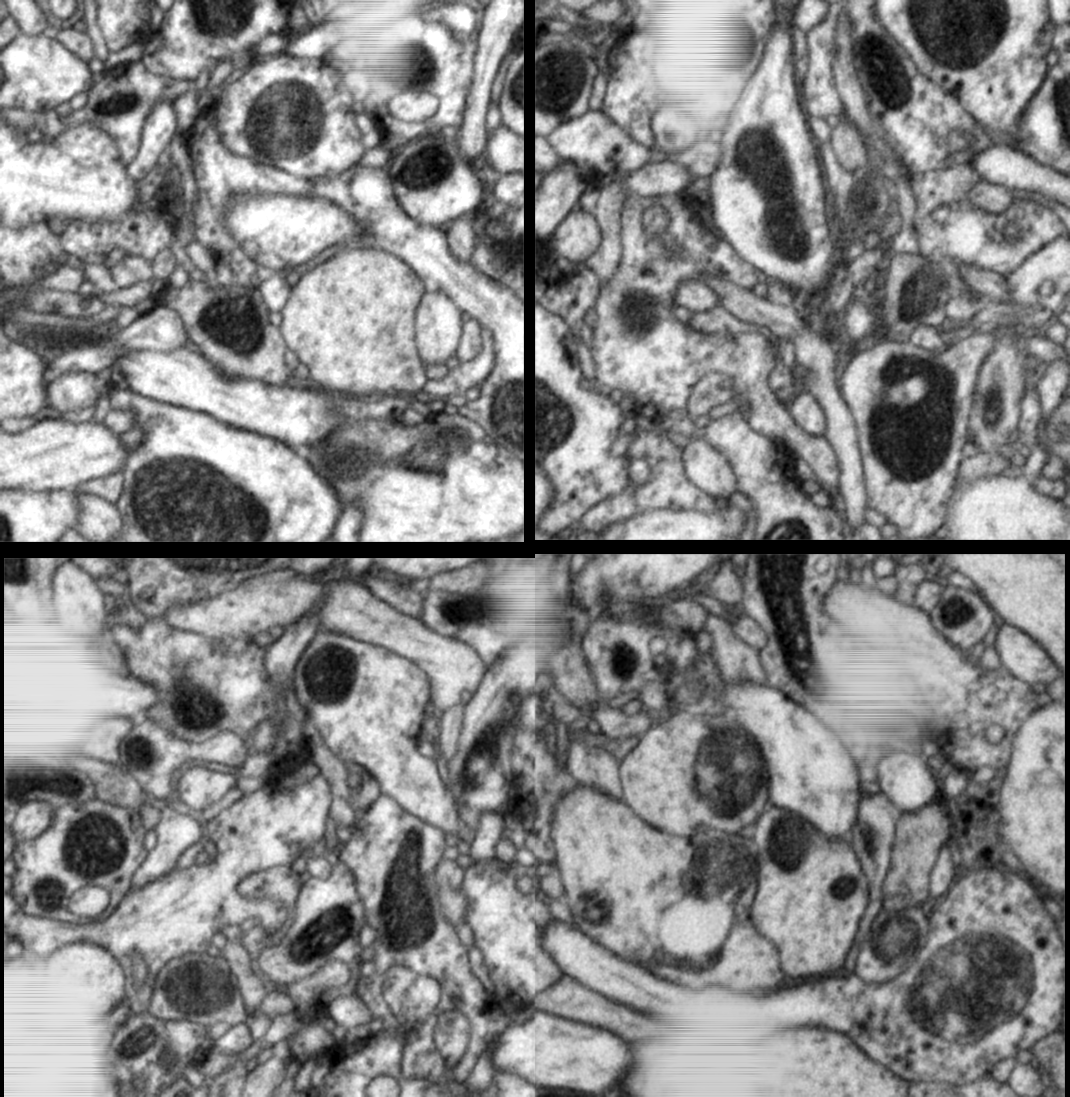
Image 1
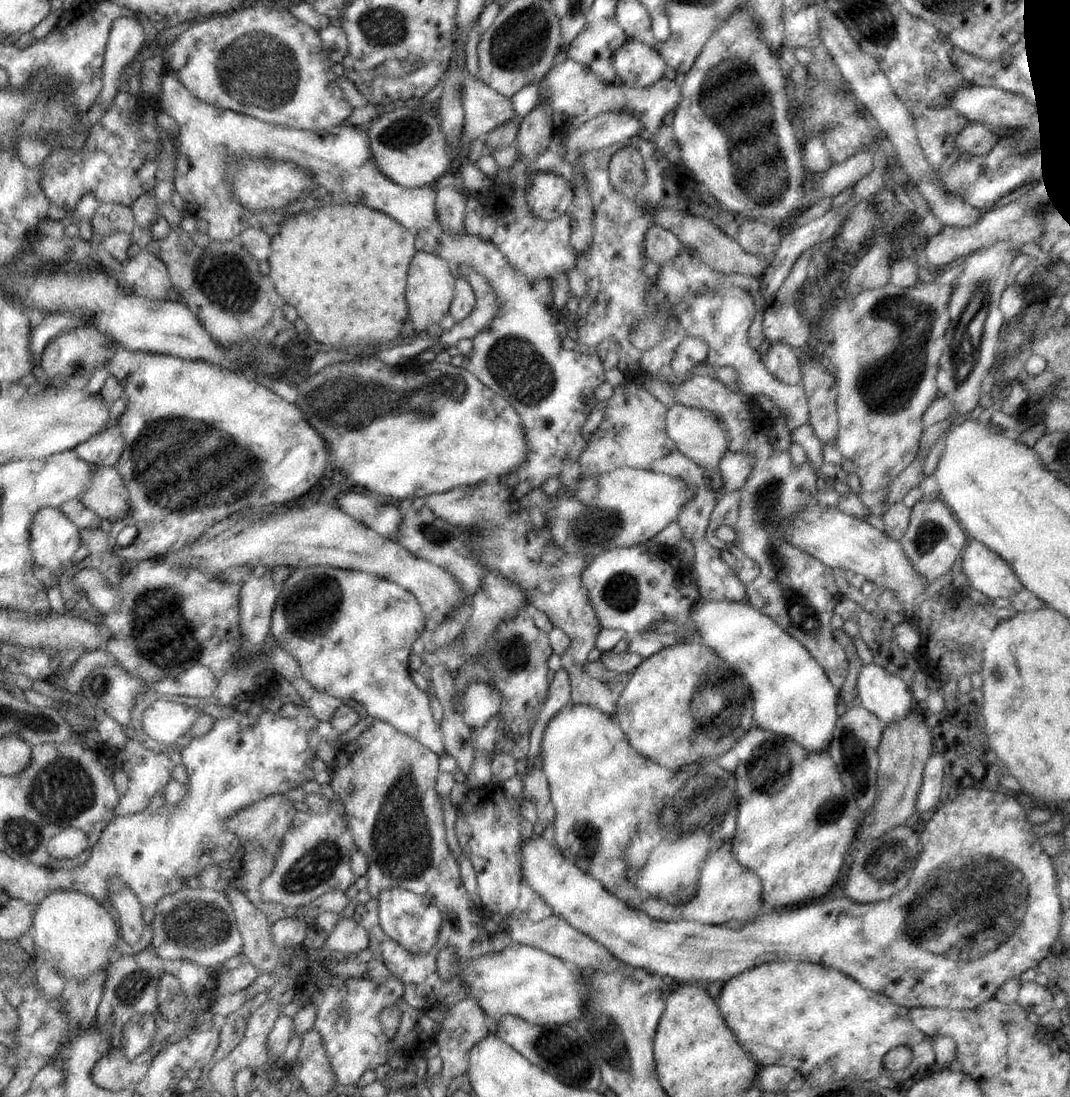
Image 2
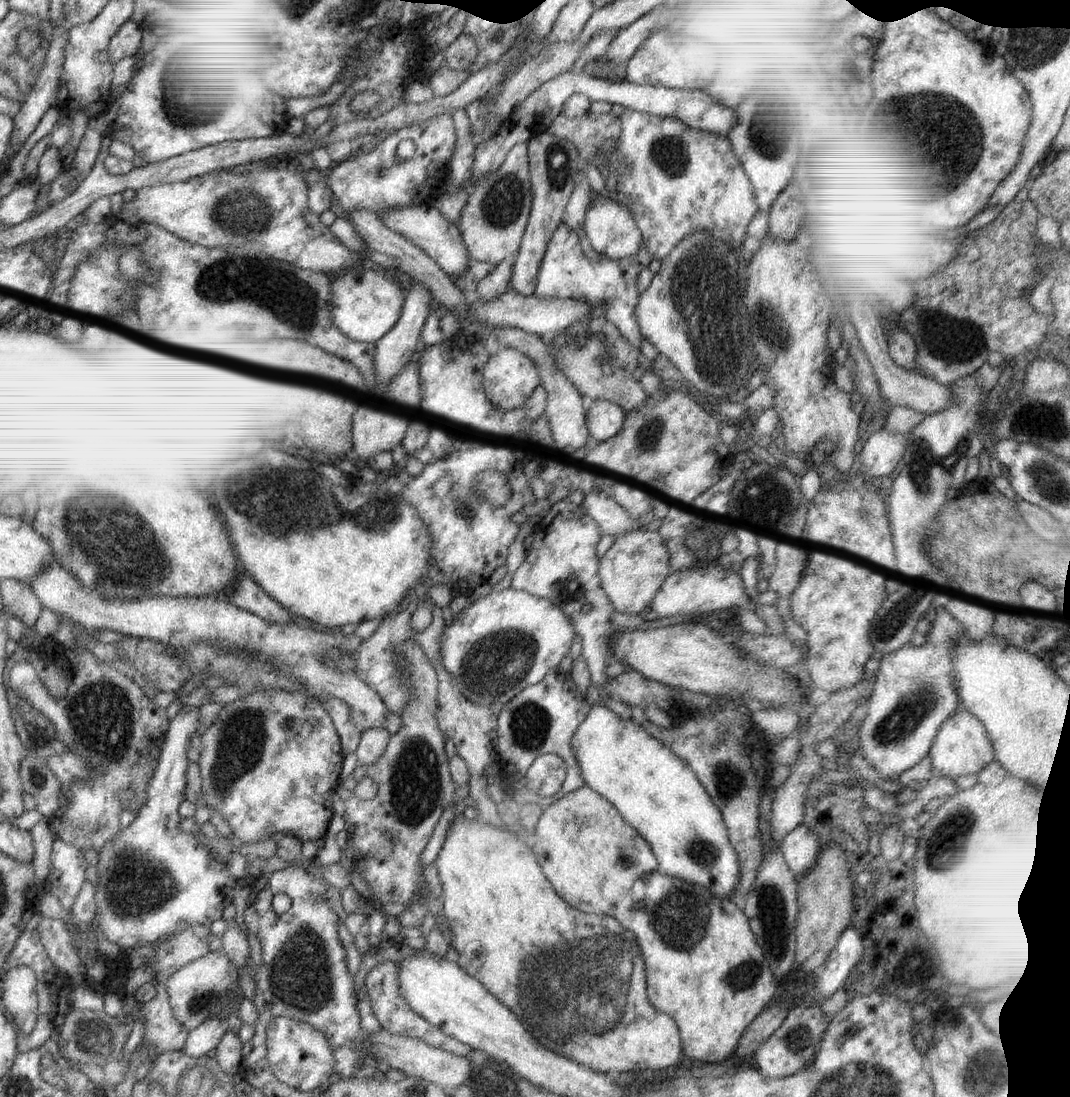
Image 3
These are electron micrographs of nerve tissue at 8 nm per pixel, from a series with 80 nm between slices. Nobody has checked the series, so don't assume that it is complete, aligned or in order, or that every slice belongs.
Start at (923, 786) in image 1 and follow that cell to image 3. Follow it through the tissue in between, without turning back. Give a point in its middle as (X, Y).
(800, 848)

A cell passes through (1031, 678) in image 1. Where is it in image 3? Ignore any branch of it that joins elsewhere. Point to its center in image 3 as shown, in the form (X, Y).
(960, 747)

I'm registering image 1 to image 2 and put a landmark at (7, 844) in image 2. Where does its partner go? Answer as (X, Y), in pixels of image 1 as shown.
(26, 902)

